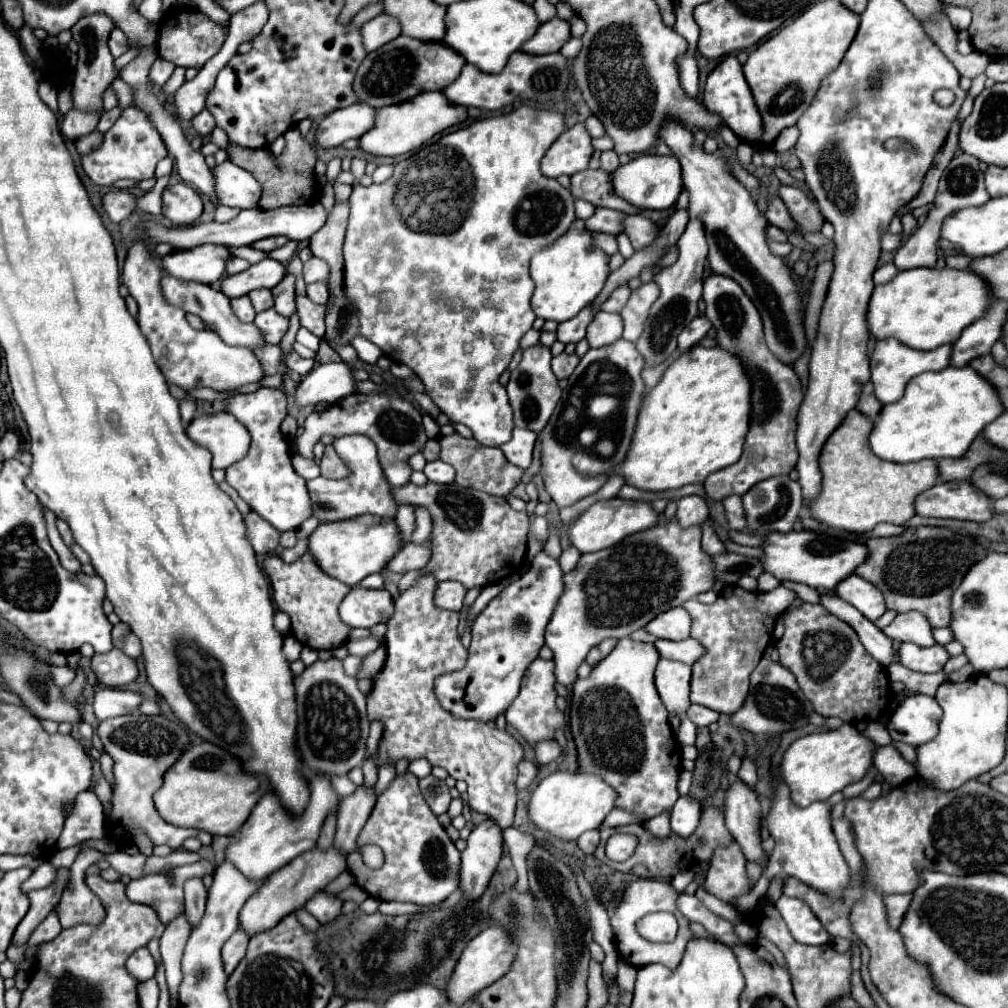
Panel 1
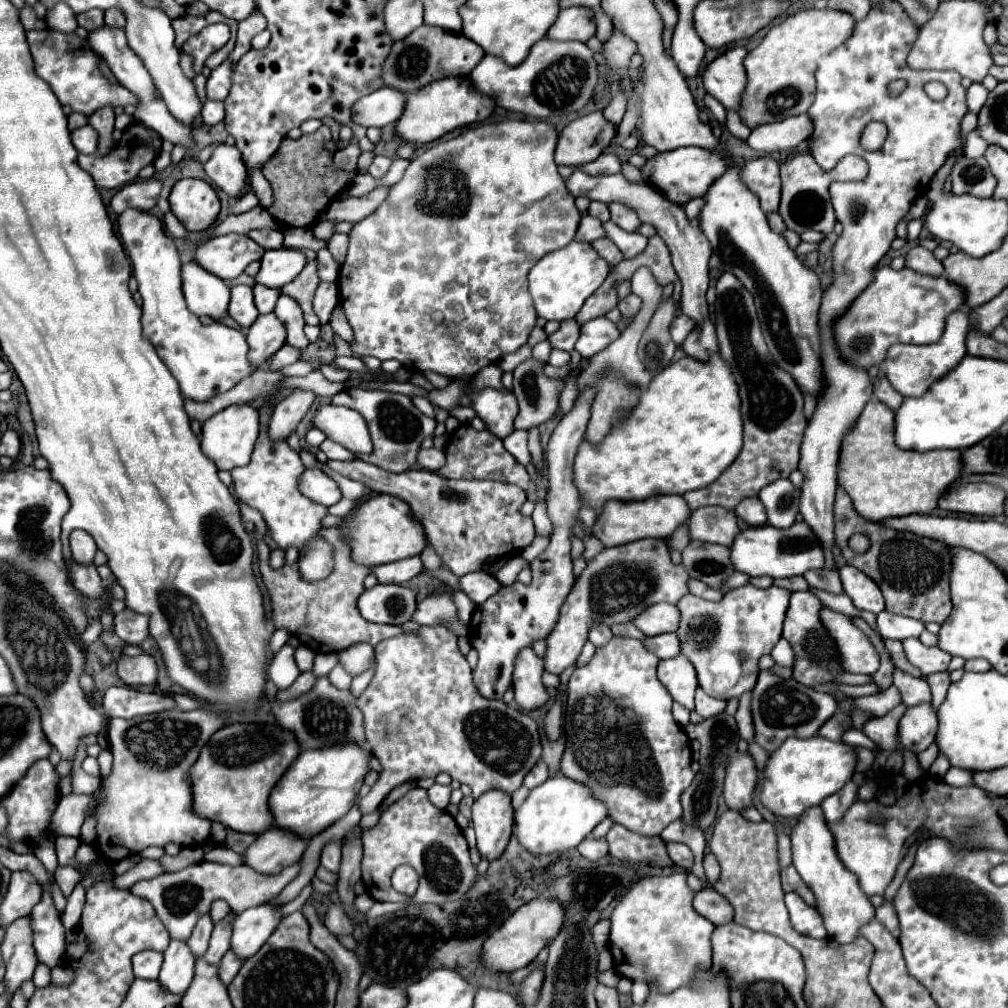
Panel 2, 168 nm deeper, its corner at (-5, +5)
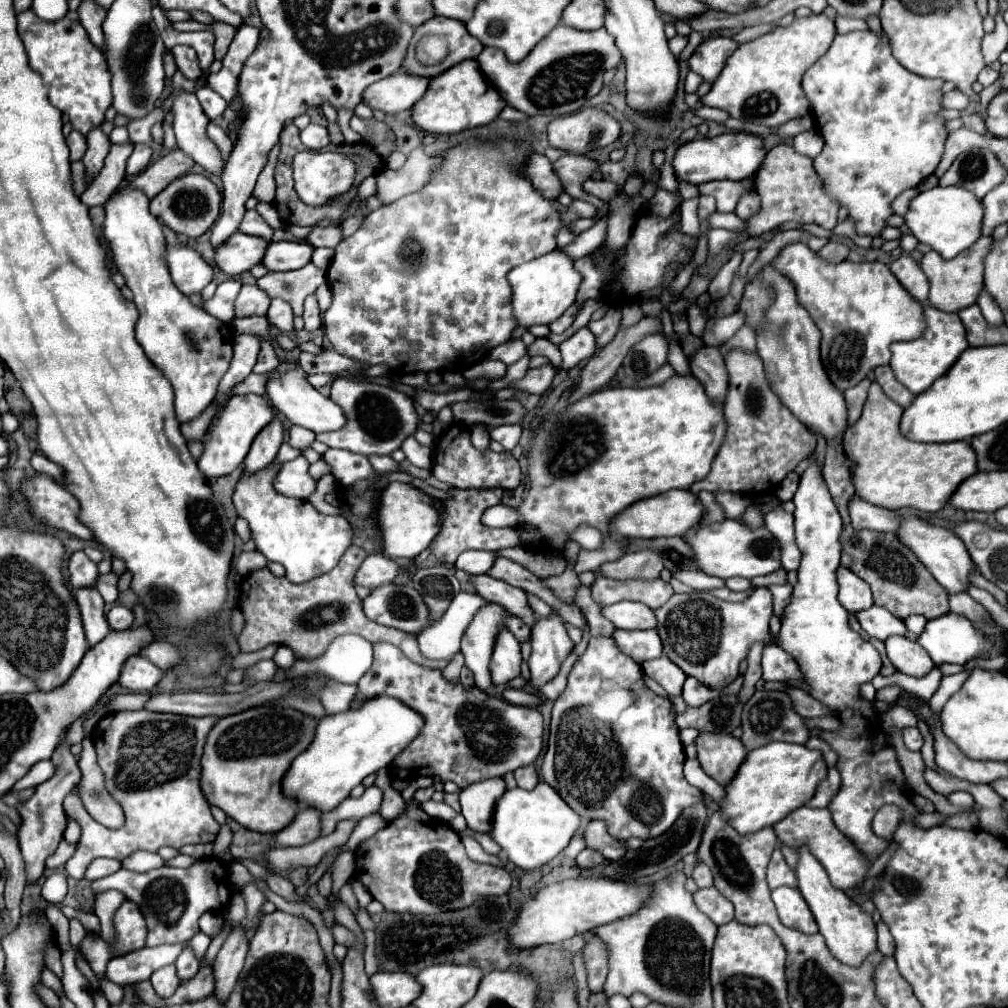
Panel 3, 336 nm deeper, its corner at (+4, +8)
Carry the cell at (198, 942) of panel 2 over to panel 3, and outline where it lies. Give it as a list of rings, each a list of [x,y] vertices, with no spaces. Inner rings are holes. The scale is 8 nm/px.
[[[186,948],[186,950],[178,956],[178,960],[176,960],[176,970],[178,970],[180,982],[194,978],[194,974],[200,970],[200,964],[198,964],[196,956],[190,952],[190,948]]]

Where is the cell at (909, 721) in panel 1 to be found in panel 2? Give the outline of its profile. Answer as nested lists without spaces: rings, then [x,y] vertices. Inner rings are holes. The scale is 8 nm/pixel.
[[[919,703],[913,707],[907,707],[905,715],[899,721],[899,739],[905,749],[911,749],[915,753],[925,751],[937,735],[939,729],[939,717],[931,703]]]

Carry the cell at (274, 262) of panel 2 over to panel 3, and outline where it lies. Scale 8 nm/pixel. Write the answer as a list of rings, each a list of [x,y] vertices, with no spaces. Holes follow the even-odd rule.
[[[270,242],[264,266],[270,272],[288,272],[306,266],[312,260],[314,246],[308,242]]]

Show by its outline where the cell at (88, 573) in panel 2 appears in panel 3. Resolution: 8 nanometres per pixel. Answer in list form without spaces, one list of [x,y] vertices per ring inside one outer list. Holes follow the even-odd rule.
[[[96,588],[76,590],[74,596],[76,596],[76,602],[82,612],[82,622],[84,622],[88,646],[96,646],[110,632],[110,626],[104,616],[104,600]]]

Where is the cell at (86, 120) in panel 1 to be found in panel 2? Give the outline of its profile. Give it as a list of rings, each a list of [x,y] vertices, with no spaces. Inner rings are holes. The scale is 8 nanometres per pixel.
[[[85,125],[85,127],[79,127],[71,133],[73,137],[73,145],[79,153],[95,153],[97,151],[97,139],[99,135],[95,133],[95,129],[91,125]]]

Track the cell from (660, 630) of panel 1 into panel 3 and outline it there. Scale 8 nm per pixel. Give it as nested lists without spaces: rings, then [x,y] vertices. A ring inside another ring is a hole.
[[[618,602],[610,606],[600,606],[604,618],[608,618],[616,628],[622,630],[648,630],[656,628],[654,610],[640,602]]]

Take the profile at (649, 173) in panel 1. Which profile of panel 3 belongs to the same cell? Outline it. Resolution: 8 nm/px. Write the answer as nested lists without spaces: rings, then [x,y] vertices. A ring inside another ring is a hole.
[[[730,132],[730,134],[720,134],[716,138],[702,138],[702,140],[692,140],[676,150],[674,156],[674,172],[676,178],[688,180],[692,184],[702,184],[708,180],[746,180],[752,178],[764,158],[766,158],[766,146],[764,140],[756,134],[744,134],[744,132]]]

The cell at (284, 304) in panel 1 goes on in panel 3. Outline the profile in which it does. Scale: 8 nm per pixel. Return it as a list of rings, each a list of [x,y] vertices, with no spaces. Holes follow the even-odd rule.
[[[274,298],[266,316],[268,316],[270,324],[274,324],[280,332],[286,332],[286,334],[294,332],[294,324],[292,324],[294,314],[292,314],[292,308],[290,308],[288,302],[284,302],[280,298]]]

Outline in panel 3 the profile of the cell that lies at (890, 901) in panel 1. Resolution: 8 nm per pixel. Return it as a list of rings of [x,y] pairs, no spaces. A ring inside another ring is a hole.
[[[882,922],[878,924],[878,950],[884,956],[894,956],[894,940]]]

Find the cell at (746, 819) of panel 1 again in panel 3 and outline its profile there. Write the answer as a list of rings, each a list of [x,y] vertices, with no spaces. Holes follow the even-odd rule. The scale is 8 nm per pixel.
[[[700,734],[696,738],[696,748],[704,772],[722,786],[734,778],[746,758],[746,748],[732,734]]]

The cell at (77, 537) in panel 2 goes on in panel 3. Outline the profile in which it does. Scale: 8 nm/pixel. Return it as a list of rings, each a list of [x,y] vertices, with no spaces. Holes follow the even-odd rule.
[[[74,552],[68,562],[68,572],[70,572],[70,584],[74,590],[78,588],[94,588],[98,580],[98,568],[96,564],[82,552]]]

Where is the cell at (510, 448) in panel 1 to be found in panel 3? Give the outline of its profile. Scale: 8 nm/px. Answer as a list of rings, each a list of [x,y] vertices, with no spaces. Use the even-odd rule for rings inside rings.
[[[514,424],[514,426],[488,426],[488,436],[490,440],[496,440],[500,442],[508,452],[518,444],[520,440],[520,426]]]

